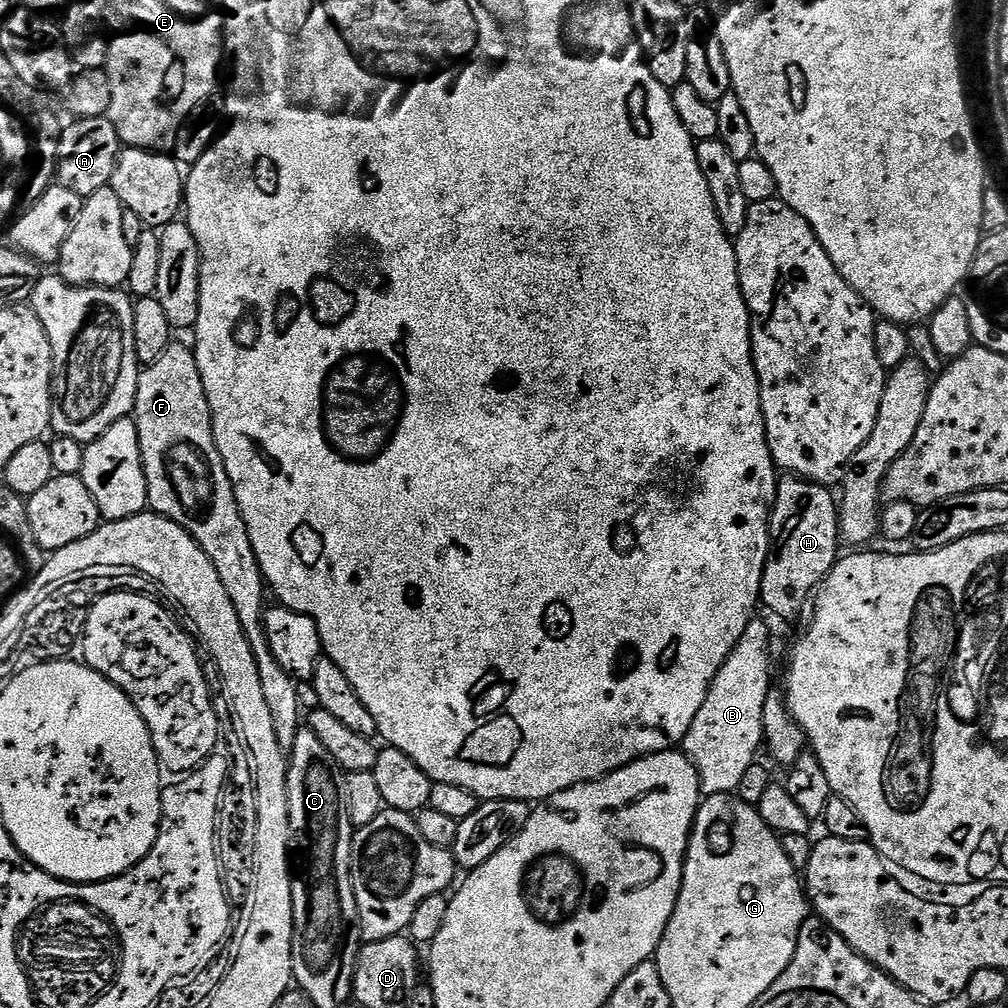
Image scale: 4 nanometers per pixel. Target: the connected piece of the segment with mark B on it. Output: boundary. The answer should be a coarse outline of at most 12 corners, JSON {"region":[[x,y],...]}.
{"region":[[753,618],[682,751],[705,797],[757,763],[773,691],[768,628]]}

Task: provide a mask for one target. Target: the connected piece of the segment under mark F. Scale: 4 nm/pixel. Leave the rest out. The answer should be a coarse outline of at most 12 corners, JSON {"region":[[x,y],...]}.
{"region":[[196,353],[141,371],[148,508],[214,562],[254,650],[278,746],[300,692],[264,633],[266,581]]}

